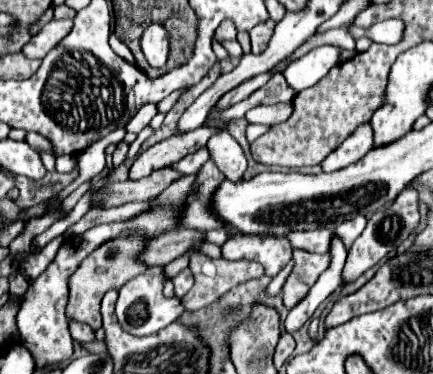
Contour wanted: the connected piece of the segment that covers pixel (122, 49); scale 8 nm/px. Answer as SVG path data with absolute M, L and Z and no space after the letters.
M114 34L110 36L110 46L112 46L112 50L120 56L120 58L124 58L124 60L128 60L132 66L136 66L136 60L134 60L134 56L132 56L132 52L128 50L128 46L126 44L122 44Z

